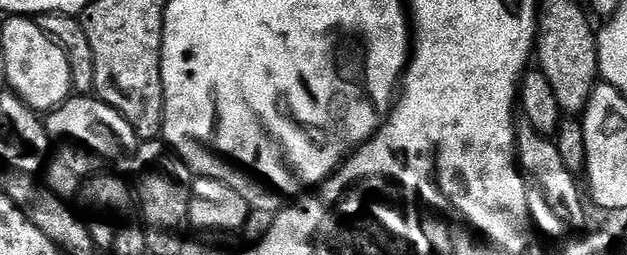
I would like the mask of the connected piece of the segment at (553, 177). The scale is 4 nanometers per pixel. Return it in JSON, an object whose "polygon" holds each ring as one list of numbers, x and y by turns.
{"polygon":[[527,123,521,124,516,130,516,151,518,154,518,164,520,172,524,175,524,186,526,187,526,203,528,204,528,215,532,218,532,224,541,234,545,233,548,237,560,237,559,239,567,239,573,235,579,234,585,228,584,225,584,201,586,205,586,197,580,189,576,186,577,174,573,170,566,167,566,163,562,163,562,155,558,155,558,147,552,137,543,137,538,131,534,131,534,127]]}

